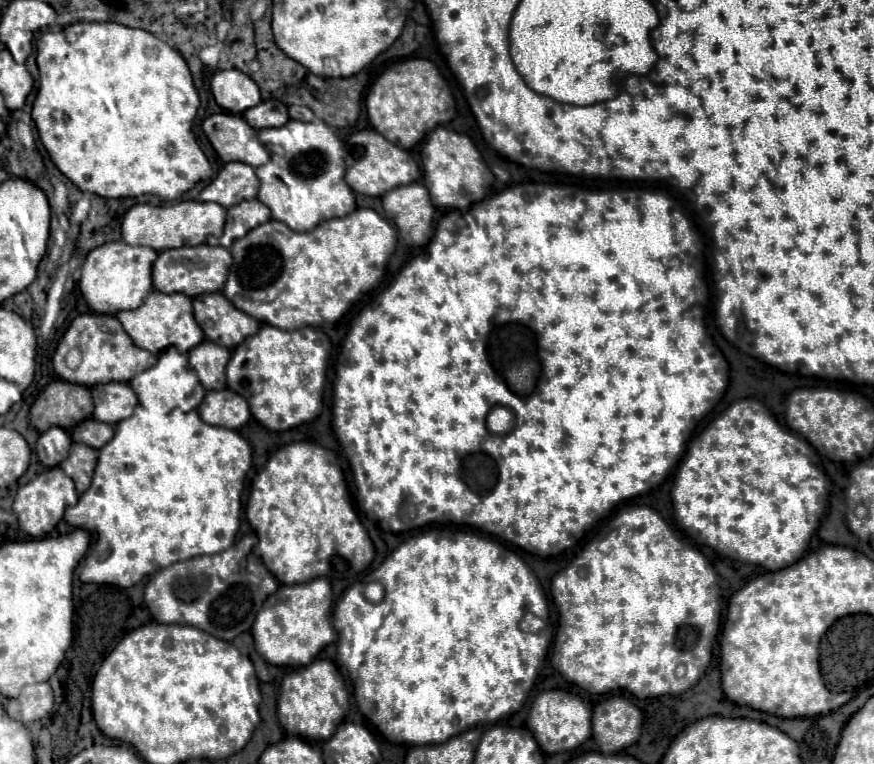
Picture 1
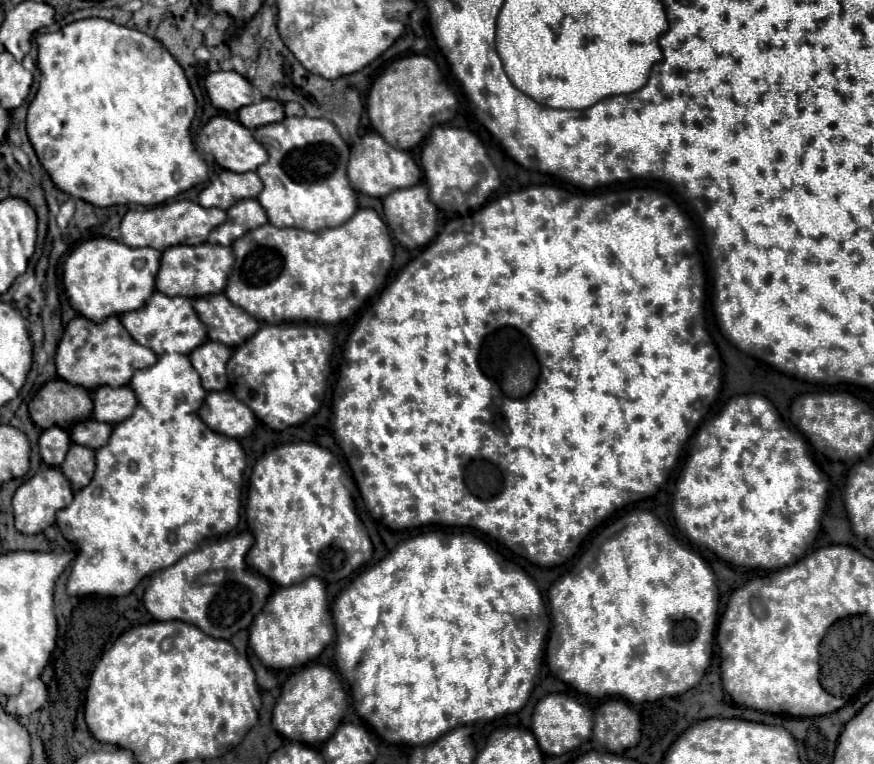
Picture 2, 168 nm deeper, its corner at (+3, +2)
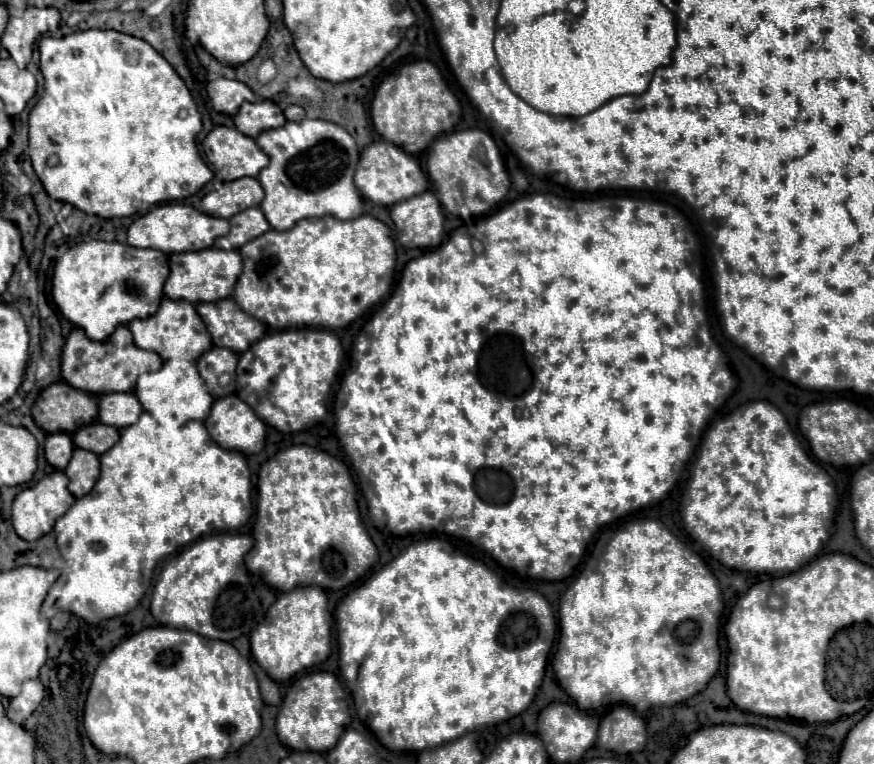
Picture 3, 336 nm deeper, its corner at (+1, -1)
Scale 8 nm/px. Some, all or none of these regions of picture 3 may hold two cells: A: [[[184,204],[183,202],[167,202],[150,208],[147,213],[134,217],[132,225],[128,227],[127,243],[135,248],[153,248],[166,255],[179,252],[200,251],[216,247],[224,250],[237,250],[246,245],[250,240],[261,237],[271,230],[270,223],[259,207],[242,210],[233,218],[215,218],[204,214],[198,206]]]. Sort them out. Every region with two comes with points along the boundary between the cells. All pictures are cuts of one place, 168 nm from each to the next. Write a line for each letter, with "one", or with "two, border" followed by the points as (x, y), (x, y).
A: two, border (229, 220), (228, 232), (224, 236), (218, 237), (213, 242), (213, 246)

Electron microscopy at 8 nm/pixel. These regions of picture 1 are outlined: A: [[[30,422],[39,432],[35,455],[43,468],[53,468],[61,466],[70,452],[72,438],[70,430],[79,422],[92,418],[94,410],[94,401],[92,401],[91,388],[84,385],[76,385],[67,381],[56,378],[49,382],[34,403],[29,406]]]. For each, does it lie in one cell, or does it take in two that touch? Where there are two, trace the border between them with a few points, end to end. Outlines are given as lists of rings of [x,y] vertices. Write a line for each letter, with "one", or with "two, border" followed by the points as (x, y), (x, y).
A: two, border (68, 431), (55, 425), (40, 434)

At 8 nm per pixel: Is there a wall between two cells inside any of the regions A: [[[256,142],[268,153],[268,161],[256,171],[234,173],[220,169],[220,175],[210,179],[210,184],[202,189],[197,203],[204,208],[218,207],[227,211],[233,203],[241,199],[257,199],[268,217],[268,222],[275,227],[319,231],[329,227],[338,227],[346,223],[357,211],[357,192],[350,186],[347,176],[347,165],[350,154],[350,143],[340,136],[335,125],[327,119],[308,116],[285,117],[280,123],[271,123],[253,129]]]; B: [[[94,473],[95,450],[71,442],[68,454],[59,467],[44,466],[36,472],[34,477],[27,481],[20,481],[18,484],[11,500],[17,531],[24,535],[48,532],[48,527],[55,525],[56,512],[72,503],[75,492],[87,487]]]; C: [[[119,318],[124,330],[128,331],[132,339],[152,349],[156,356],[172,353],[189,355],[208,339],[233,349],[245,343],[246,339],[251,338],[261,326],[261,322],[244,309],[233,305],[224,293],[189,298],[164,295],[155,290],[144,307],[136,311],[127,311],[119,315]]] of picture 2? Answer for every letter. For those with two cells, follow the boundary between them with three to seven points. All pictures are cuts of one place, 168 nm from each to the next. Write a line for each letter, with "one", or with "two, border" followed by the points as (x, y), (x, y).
A: two, border (255, 171), (262, 184), (257, 198)
B: two, border (59, 467), (68, 480), (74, 492)
C: two, border (193, 298), (191, 304), (205, 327), (208, 338)

